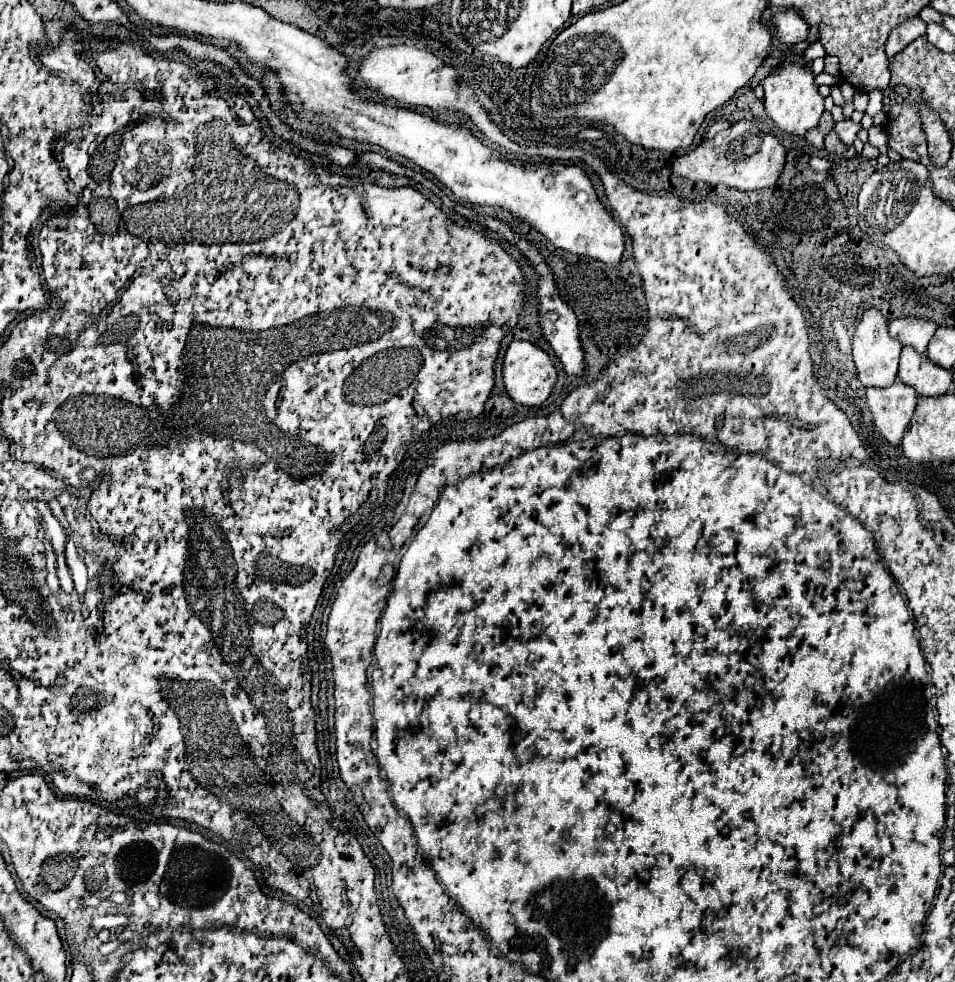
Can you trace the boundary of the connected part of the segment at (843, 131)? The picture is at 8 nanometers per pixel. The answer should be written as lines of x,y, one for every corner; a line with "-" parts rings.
844,119
844,121
838,121
836,127
834,127
838,139
844,143
844,145
852,145
854,139
856,139
856,133
860,131
860,123
852,123
850,119

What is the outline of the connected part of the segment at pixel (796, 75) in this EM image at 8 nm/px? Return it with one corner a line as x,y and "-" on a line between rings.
784,61
772,75
762,81
764,87
764,107
766,115
784,131
796,137
804,137
808,131
816,129
824,113
824,99
818,93
814,75
808,65

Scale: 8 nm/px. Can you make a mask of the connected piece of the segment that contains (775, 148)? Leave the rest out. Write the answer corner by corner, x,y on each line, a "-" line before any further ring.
738,121
730,129
718,133
714,139
702,141
690,153
676,157
672,163
672,173
694,183
726,185
740,191
754,191
776,185
784,167
784,159
786,151
776,137
762,133
750,121

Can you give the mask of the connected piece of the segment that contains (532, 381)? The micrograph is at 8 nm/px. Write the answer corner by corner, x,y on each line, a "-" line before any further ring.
512,341
506,349
506,357
502,361
502,375
504,375
504,385
506,391
510,395
510,399
518,405
528,405
528,407
536,407
542,405
554,383
556,383
556,367
552,363
552,359
536,345
532,345
530,341

